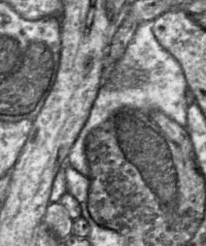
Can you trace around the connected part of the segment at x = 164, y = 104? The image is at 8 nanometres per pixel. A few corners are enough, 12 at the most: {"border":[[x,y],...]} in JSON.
{"border":[[138,24],[118,73],[105,82],[66,162],[90,175],[92,130],[118,109],[160,111],[186,128],[188,87],[180,64]]}

